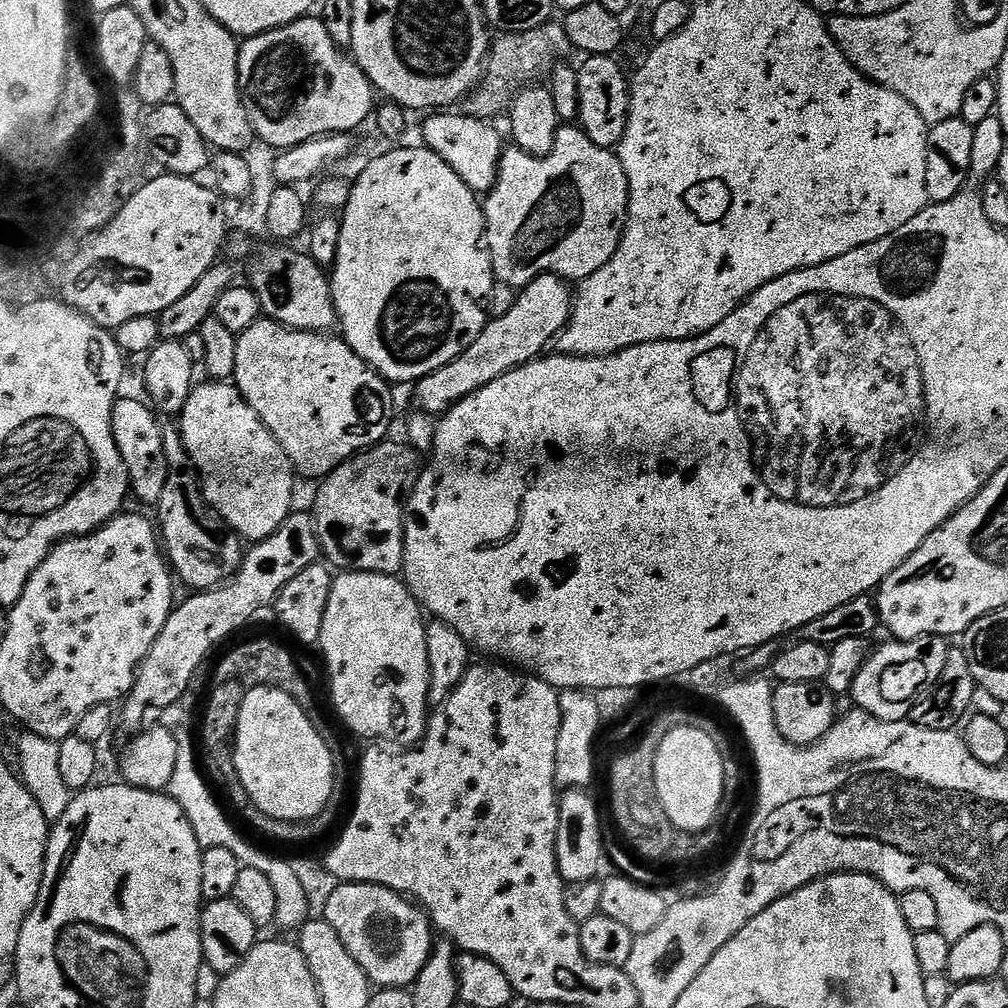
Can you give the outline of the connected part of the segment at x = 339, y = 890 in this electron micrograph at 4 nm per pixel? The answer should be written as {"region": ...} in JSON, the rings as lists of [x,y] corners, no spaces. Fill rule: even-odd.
{"region":[[[340,882],[324,904],[323,919],[342,938],[350,958],[362,966],[369,981],[381,989],[407,989],[415,984],[422,966],[432,957],[434,929],[427,912],[419,903],[377,884]]]}

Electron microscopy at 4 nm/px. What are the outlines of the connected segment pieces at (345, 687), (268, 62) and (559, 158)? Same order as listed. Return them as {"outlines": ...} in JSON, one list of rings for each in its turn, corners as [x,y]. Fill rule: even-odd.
{"outlines":[[[[344,572],[337,575],[332,582],[330,590],[330,602],[326,606],[326,618],[322,622],[322,634],[320,635],[319,651],[324,651],[324,660],[328,663],[328,680],[332,683],[332,704],[340,715],[340,720],[356,736],[365,736],[368,742],[380,742],[376,740],[393,740],[400,746],[415,746],[424,739],[428,730],[430,719],[430,662],[426,654],[426,616],[420,607],[420,603],[412,597],[408,591],[408,585],[403,579],[396,576],[383,576],[377,572]]],[[[309,14],[281,28],[249,36],[239,45],[238,74],[244,105],[257,137],[275,150],[293,148],[316,136],[331,132],[355,133],[359,124],[369,123],[374,112],[374,89],[367,74],[357,66],[355,59],[330,38],[323,19]]],[[[562,126],[556,132],[554,150],[550,150],[550,154],[531,156],[515,146],[509,147],[505,151],[504,157],[500,160],[496,185],[492,187],[491,192],[487,193],[482,207],[484,209],[484,227],[486,229],[486,251],[492,258],[492,271],[499,283],[508,284],[511,288],[519,290],[525,288],[530,282],[534,282],[534,278],[539,276],[561,276],[563,280],[579,282],[590,278],[590,274],[594,274],[594,270],[602,270],[602,266],[606,266],[606,262],[610,262],[610,258],[614,258],[614,250],[618,250],[620,239],[624,233],[624,223],[628,221],[626,170],[622,170],[622,162],[613,149],[594,146],[594,142],[590,142],[590,138],[583,128],[579,126]]]]}

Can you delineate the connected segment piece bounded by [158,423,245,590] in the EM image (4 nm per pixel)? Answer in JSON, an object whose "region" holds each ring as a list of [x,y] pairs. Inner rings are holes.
{"region":[[[165,423],[163,430],[168,481],[158,505],[158,536],[162,541],[167,563],[178,577],[179,583],[181,580],[182,583],[189,584],[192,590],[219,588],[240,568],[240,561],[245,553],[245,549],[240,548],[241,537],[205,502],[199,475],[192,467],[192,460],[184,448],[179,427],[175,423]]]}

